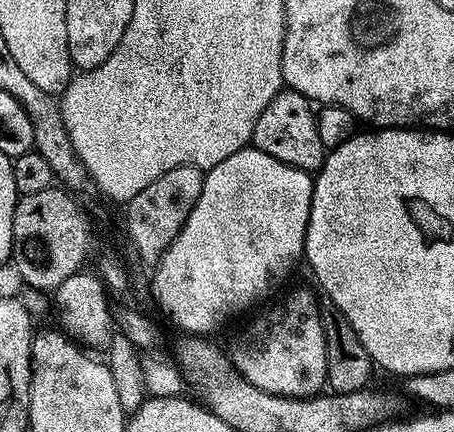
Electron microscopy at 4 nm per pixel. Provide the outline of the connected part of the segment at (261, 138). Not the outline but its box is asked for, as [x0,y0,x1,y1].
[251,88,325,172]

